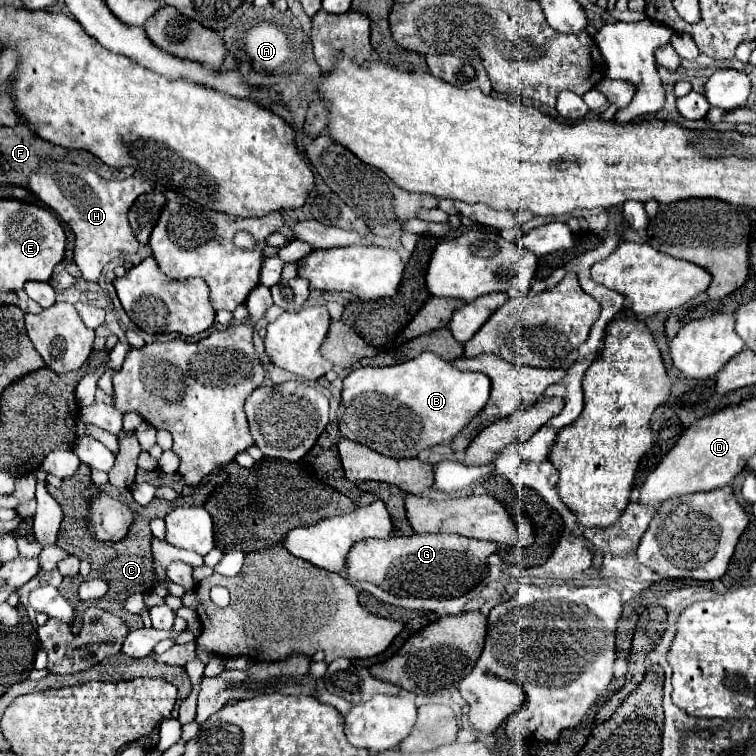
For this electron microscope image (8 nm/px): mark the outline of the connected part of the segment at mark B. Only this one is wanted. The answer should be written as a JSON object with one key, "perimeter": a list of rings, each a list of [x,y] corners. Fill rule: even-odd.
{"perimeter":[[[432,352],[394,364],[362,366],[344,378],[338,428],[348,440],[364,444],[390,458],[414,458],[420,450],[450,442],[488,402],[490,378],[482,372],[462,372]]]}

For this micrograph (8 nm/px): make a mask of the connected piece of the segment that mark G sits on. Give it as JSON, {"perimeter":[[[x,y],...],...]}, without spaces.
{"perimeter":[[[412,534],[390,536],[386,540],[356,542],[348,552],[346,578],[370,582],[394,596],[454,598],[478,586],[486,574],[486,558],[496,552],[496,544],[464,538],[458,534]]]}

